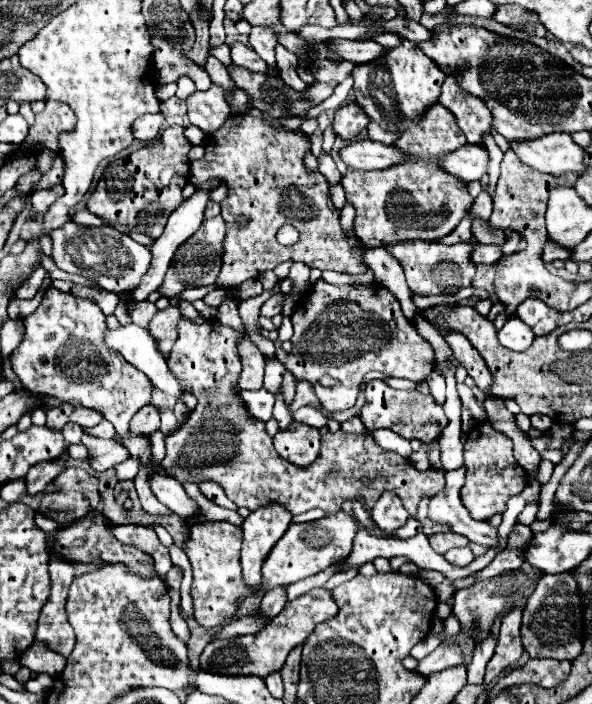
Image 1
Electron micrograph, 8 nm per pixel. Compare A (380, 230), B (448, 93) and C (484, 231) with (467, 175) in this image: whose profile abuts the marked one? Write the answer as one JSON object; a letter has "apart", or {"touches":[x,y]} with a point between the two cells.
{"A":{"touches":[446,171]},"B":{"touches":[475,144]},"C":"apart"}

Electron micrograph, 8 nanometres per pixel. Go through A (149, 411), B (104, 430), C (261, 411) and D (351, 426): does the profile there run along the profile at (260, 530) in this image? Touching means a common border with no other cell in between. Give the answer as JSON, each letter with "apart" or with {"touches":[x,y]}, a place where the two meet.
{"A":"apart","B":"apart","C":"apart","D":"apart"}

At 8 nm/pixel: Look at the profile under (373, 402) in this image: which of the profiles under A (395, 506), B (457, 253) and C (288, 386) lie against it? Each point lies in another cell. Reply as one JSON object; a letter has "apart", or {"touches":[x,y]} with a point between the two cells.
{"A":"apart","B":"apart","C":"apart"}

